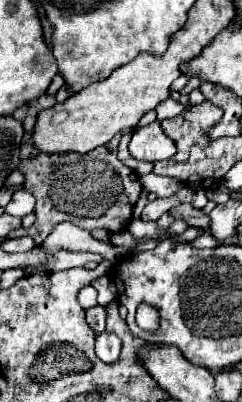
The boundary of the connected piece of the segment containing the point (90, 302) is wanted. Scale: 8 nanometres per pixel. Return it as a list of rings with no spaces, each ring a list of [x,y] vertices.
[[[86,286],[86,288],[80,292],[80,306],[82,306],[84,310],[88,310],[88,308],[96,306],[96,304],[98,304],[96,296],[98,296],[96,288],[94,288],[94,286]]]

